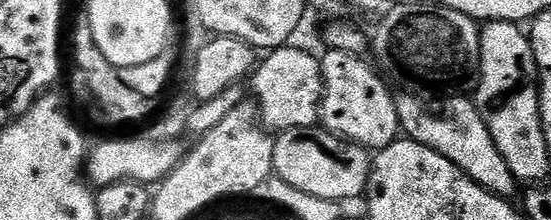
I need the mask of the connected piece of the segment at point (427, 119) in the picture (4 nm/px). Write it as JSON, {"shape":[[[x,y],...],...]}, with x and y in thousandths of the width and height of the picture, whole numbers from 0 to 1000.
{"shape":[[[726,418],[717,445],[721,468],[721,541],[724,582],[744,636],[764,650],[815,723],[838,786],[851,795],[877,859],[915,905],[933,900],[938,827],[931,777],[909,723],[909,686],[902,686],[902,650],[895,650],[895,614],[887,614],[887,577],[880,577],[880,541],[873,541],[869,491],[853,436],[820,441],[809,464],[811,500],[804,532],[768,495],[770,464],[753,427]]]}

